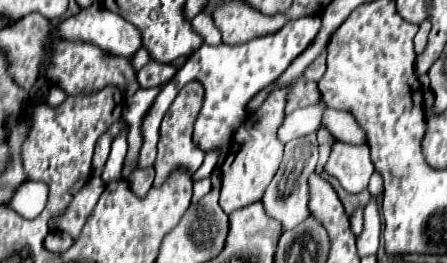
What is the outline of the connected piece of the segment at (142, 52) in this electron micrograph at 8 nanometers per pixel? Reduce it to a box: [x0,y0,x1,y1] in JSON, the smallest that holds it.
[130,48,151,72]

